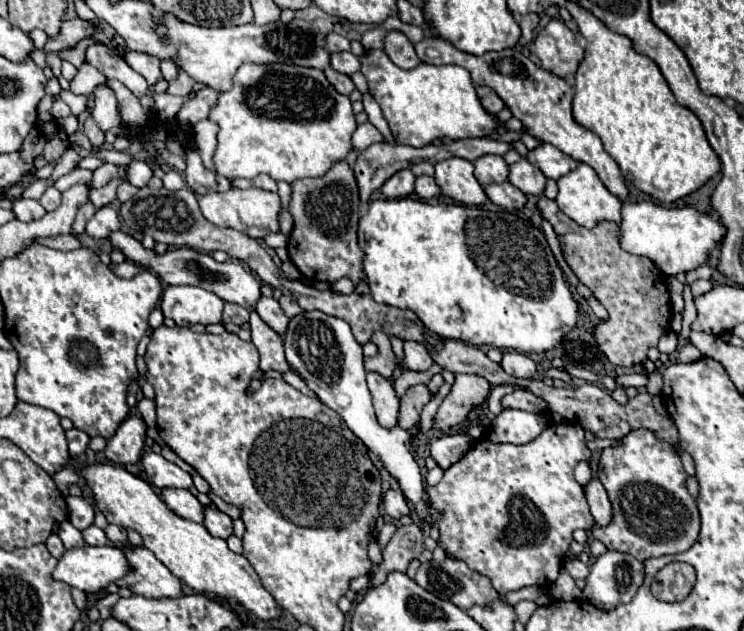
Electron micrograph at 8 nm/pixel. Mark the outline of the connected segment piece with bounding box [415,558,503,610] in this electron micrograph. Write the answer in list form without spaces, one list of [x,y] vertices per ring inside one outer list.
[[[445,558],[443,562],[423,562],[415,574],[415,582],[425,588],[427,592],[453,602],[455,606],[459,606],[461,610],[469,610],[475,604],[489,604],[493,600],[503,600],[503,596],[499,592],[495,592],[495,588],[491,586],[489,578],[469,570],[469,566],[463,560],[455,560],[455,558]]]

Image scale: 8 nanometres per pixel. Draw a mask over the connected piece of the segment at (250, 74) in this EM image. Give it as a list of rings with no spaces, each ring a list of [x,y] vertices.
[[[281,62],[243,64],[233,88],[219,94],[209,120],[219,126],[213,154],[219,176],[255,178],[263,172],[277,182],[323,176],[353,148],[351,134],[357,128],[349,98],[339,94],[321,70]]]

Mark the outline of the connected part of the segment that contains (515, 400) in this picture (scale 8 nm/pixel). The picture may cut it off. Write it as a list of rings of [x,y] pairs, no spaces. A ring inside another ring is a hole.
[[[515,390],[511,394],[505,394],[501,404],[503,404],[503,408],[519,408],[519,410],[537,412],[537,414],[547,410],[547,402],[527,390]]]

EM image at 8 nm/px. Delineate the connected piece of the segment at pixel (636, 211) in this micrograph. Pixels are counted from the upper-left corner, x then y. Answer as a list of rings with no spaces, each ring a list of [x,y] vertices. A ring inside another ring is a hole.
[[[651,200],[647,202],[627,202],[621,208],[619,222],[619,244],[623,250],[645,256],[657,264],[665,274],[675,276],[677,272],[689,272],[701,266],[709,254],[715,250],[725,234],[719,220],[699,214],[695,208],[665,208]]]

